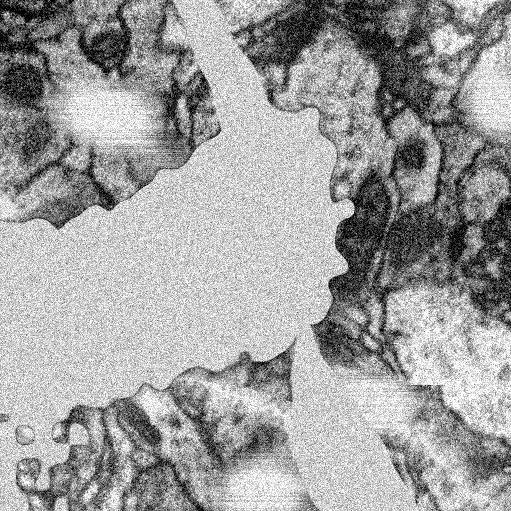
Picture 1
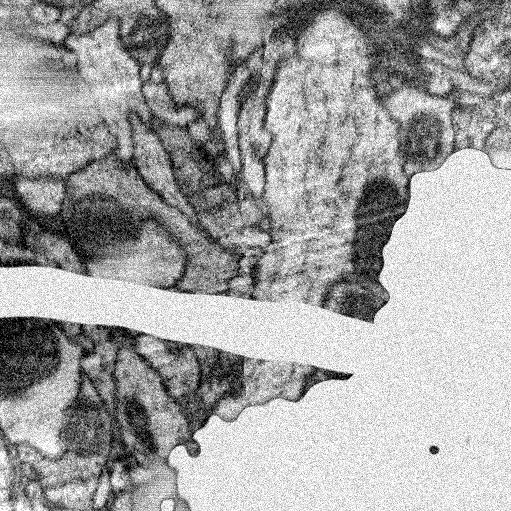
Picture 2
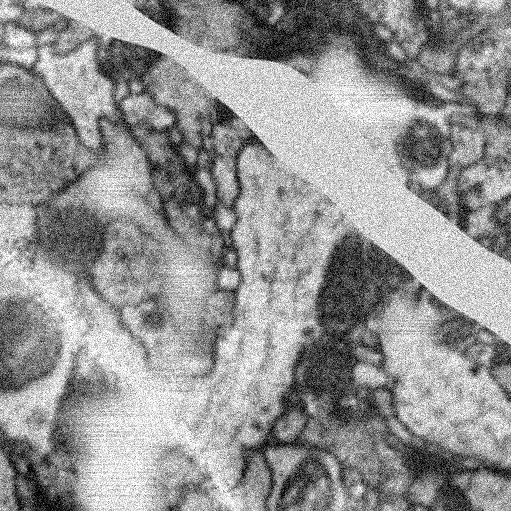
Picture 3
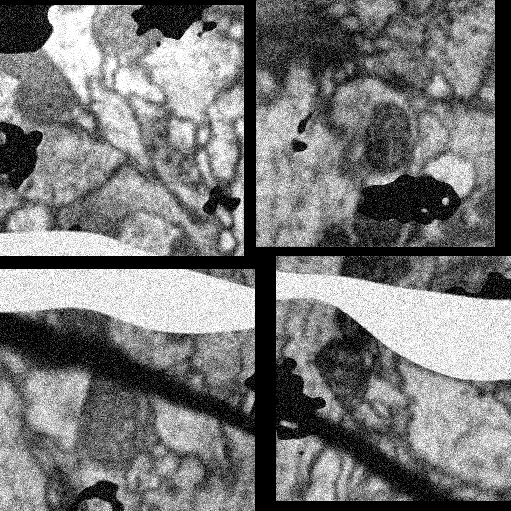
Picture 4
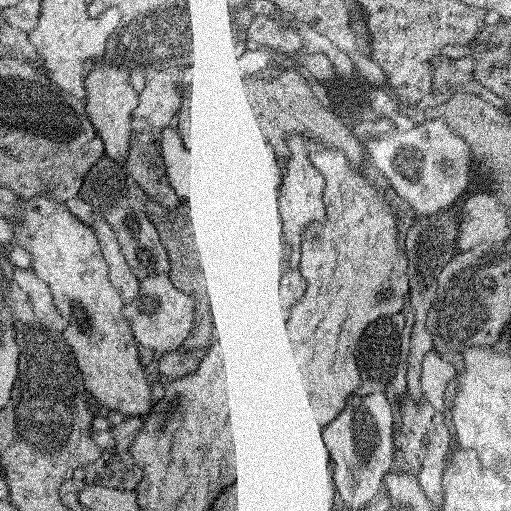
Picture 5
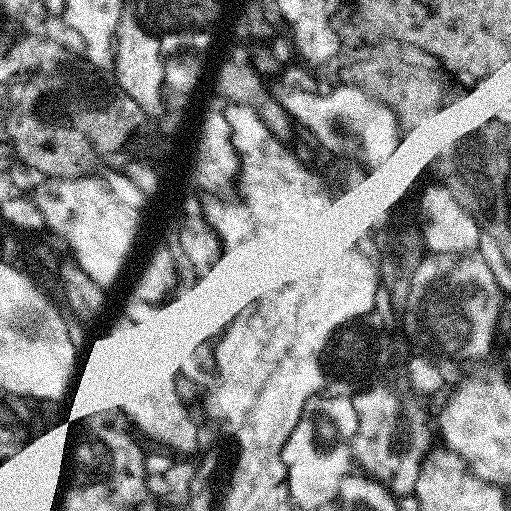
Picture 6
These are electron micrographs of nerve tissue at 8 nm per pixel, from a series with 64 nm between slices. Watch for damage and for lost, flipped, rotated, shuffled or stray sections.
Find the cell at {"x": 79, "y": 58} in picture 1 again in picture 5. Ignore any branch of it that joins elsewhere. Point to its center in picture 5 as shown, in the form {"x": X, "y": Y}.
{"x": 69, "y": 38}

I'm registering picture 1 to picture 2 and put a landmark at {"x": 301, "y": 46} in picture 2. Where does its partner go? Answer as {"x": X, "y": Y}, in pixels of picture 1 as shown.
{"x": 297, "y": 79}

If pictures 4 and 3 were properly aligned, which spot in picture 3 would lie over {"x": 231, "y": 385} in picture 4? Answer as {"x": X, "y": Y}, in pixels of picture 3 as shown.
{"x": 205, "y": 330}

